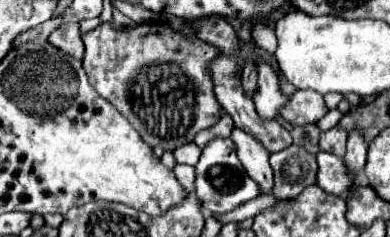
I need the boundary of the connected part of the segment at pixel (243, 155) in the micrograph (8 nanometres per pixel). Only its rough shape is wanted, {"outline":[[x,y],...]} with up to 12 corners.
{"outline":[[233,129],[237,157],[261,195],[273,193],[269,153],[251,135]]}

